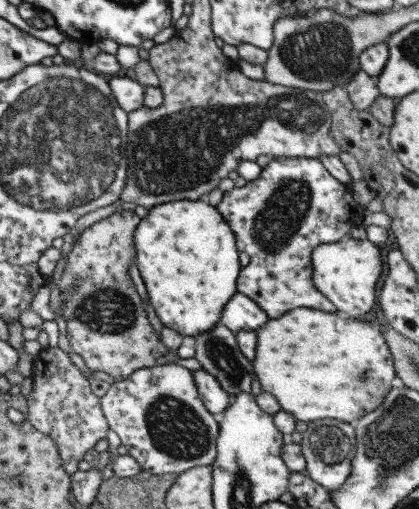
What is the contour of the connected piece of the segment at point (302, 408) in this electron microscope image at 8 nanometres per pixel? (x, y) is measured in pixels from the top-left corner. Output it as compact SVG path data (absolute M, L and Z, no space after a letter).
M296 307L261 325L256 337L255 357L251 361L254 377L257 377L263 391L277 399L280 410L292 415L297 421L329 418L354 424L362 415L379 406L387 391L392 388L391 381L395 377L392 357L385 338L372 322L339 319L333 313L329 315L323 311Z

